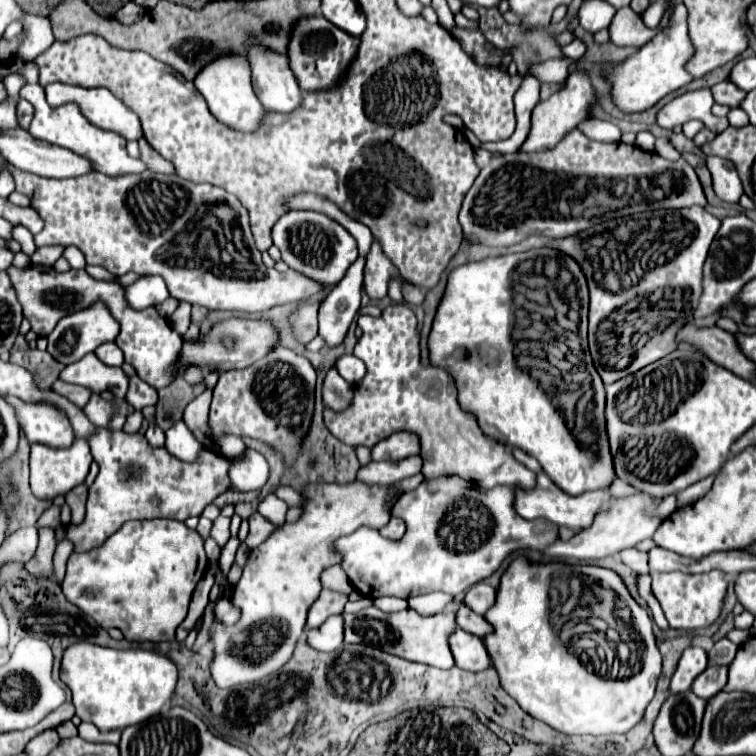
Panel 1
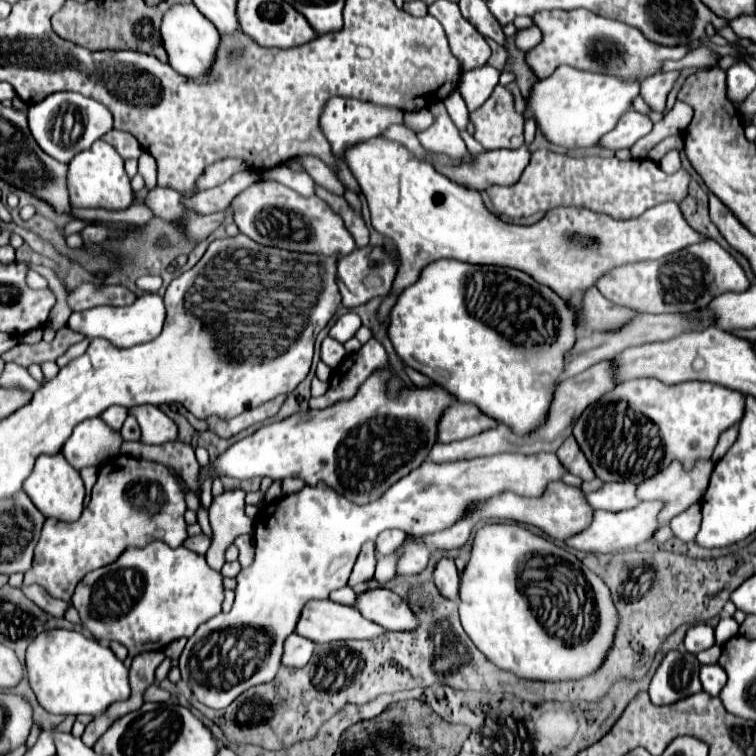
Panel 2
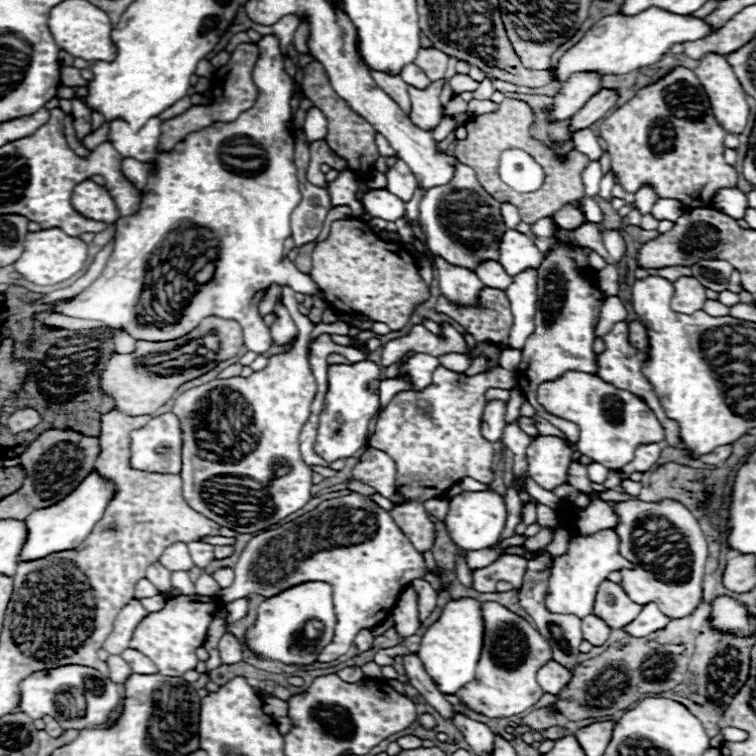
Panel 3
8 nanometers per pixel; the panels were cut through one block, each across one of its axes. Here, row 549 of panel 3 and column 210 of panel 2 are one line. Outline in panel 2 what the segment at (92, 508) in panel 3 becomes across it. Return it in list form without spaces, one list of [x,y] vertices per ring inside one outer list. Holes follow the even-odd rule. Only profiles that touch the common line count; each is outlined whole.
[[[176,4],[172,6],[162,20],[162,40],[168,52],[168,64],[188,78],[204,78],[212,72],[212,64],[216,62],[216,52],[220,48],[220,34],[214,24],[200,16],[194,4]]]

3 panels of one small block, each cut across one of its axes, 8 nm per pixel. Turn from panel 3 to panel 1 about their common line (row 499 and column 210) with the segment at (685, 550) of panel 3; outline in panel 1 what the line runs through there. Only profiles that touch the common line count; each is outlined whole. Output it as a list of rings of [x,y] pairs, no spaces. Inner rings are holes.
[[[360,482],[348,484],[310,484],[304,490],[308,498],[304,514],[294,524],[280,526],[264,544],[248,556],[240,582],[234,586],[232,602],[242,610],[236,626],[224,628],[214,622],[210,638],[216,644],[216,656],[210,666],[212,678],[220,688],[230,688],[244,682],[256,682],[286,664],[304,630],[306,614],[320,594],[320,574],[328,566],[340,564],[340,556],[332,552],[334,540],[352,534],[360,526],[382,528],[390,520],[386,506],[392,486],[376,488]],[[266,626],[266,650],[252,644],[252,636]],[[250,644],[250,646],[248,646]],[[248,652],[248,656],[246,656]]]

